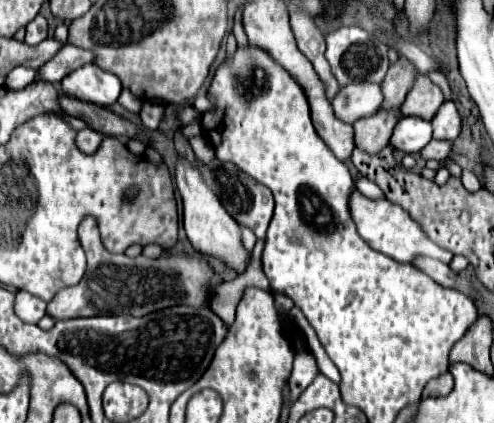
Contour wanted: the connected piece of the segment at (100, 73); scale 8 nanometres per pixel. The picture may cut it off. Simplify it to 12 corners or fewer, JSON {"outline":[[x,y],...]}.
{"outline":[[83,66],[61,82],[65,94],[109,106],[121,82],[99,66]]}

